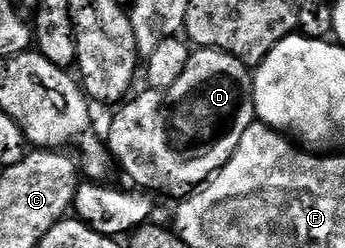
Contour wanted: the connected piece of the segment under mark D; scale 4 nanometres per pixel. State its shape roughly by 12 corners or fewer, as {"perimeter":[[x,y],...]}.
{"perimeter":[[196,49],[105,141],[136,187],[182,200],[257,121],[252,71]]}

